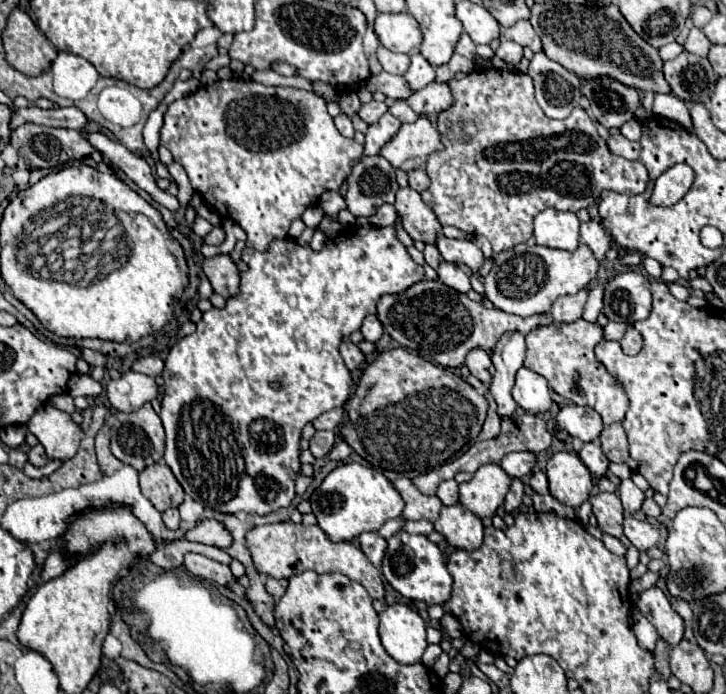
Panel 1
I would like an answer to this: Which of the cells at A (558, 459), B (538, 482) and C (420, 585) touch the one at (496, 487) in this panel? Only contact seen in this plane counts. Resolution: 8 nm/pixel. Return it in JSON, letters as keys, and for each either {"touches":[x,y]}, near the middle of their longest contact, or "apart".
{"A":"apart","B":"apart","C":"apart"}

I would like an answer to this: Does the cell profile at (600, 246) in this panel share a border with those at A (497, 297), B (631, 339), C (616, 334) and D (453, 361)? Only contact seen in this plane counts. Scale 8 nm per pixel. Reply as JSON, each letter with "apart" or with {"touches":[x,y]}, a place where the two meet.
{"A":{"touches":[591,251]},"B":"apart","C":"apart","D":"apart"}

